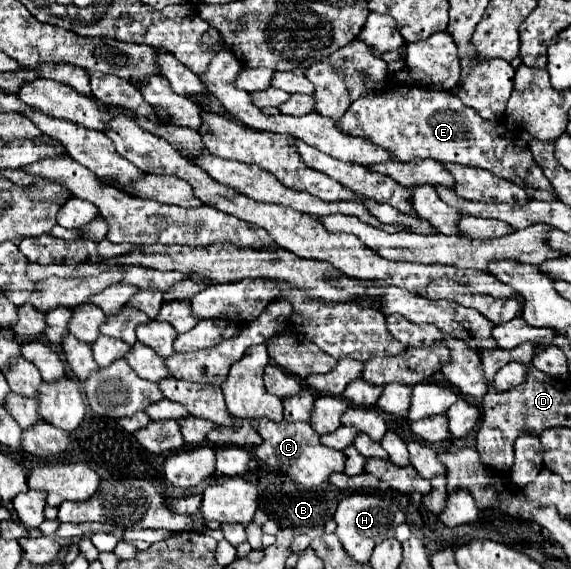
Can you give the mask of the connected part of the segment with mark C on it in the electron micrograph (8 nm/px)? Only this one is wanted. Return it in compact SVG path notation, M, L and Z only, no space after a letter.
M259 420L259 430L263 438L261 446L253 448L253 454L261 458L267 466L283 472L289 480L293 480L299 486L315 488L323 484L333 472L345 470L345 454L333 448L327 448L321 444L319 434L307 424L307 422L273 422L273 420Z

